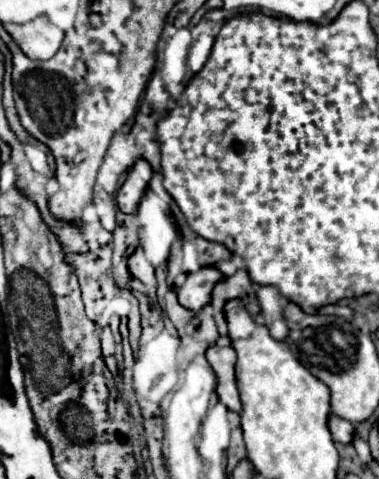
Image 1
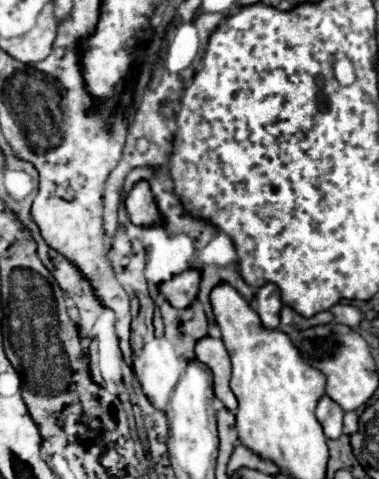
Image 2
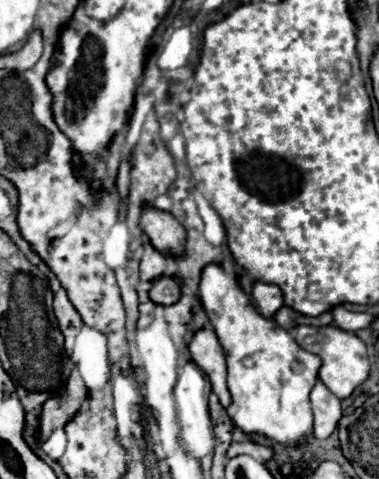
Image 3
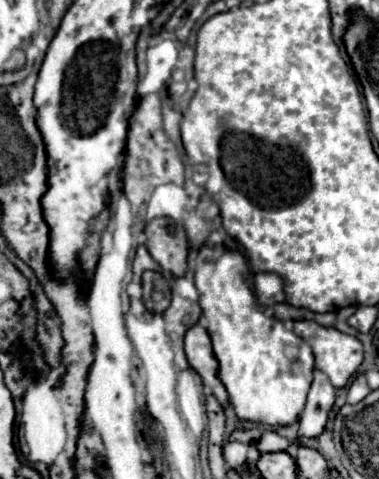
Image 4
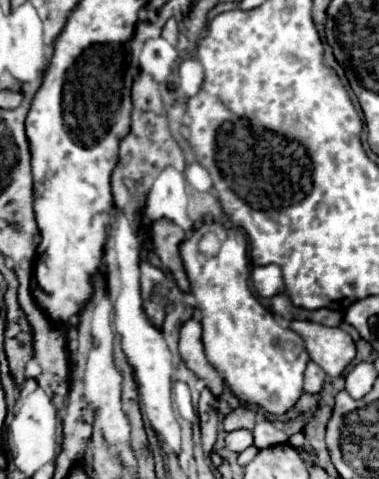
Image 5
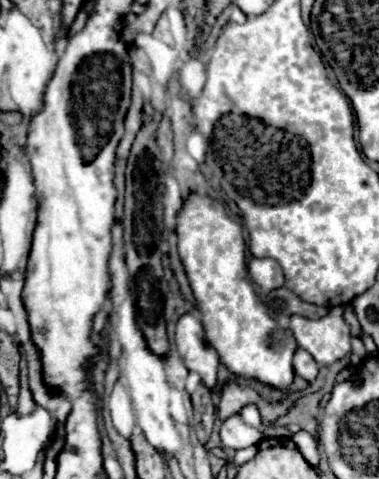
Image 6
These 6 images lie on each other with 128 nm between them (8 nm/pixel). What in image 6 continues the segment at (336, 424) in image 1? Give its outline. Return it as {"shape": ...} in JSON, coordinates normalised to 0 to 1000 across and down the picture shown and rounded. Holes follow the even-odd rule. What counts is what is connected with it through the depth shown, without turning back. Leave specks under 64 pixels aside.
{"shape":[[[781,727],[770,764],[776,764],[776,777],[813,797],[834,793],[834,785],[839,785],[839,760],[834,760],[834,752],[823,752],[823,743],[813,743],[813,735],[802,735],[802,727]]]}

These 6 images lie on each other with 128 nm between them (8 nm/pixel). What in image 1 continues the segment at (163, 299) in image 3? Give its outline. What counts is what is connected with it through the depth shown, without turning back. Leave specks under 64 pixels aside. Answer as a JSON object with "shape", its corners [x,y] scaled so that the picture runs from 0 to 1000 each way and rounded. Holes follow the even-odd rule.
{"shape":[[[528,559],[491,576],[491,589],[480,597],[464,597],[464,618],[475,639],[522,651],[554,630],[559,597],[586,580],[586,572],[565,559]]]}

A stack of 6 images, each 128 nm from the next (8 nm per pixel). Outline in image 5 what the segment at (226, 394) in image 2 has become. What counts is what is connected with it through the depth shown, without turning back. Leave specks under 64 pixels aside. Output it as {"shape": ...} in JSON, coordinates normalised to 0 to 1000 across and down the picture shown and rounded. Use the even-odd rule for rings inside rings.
{"shape":[[[501,664],[496,672],[480,676],[475,685],[475,743],[485,752],[485,760],[544,797],[544,806],[554,810],[554,818],[565,827],[586,823],[591,810],[591,793],[586,785],[570,777],[570,768],[559,768],[559,760],[549,760],[544,743],[538,743],[538,722],[533,722],[533,681],[517,664]]]}

